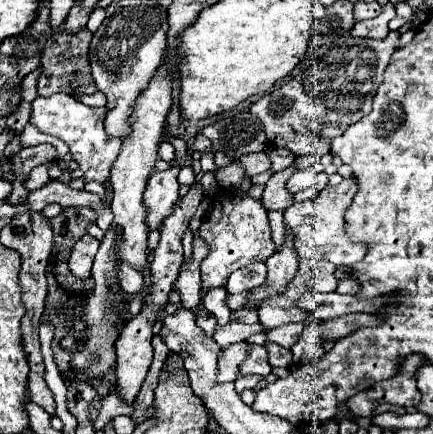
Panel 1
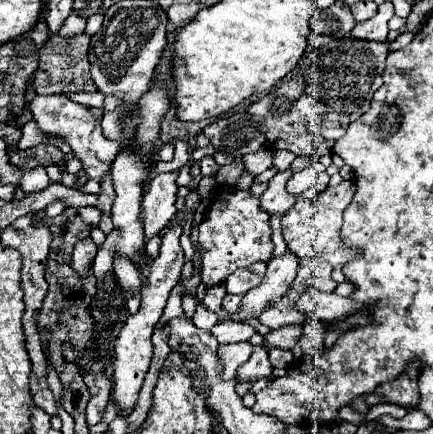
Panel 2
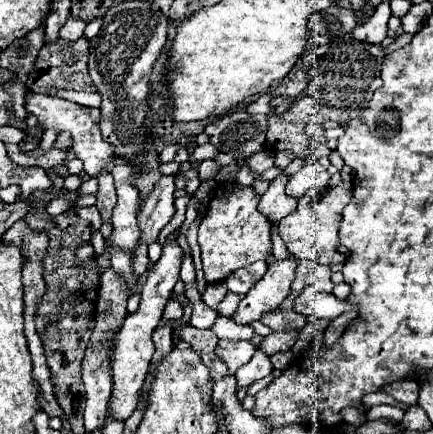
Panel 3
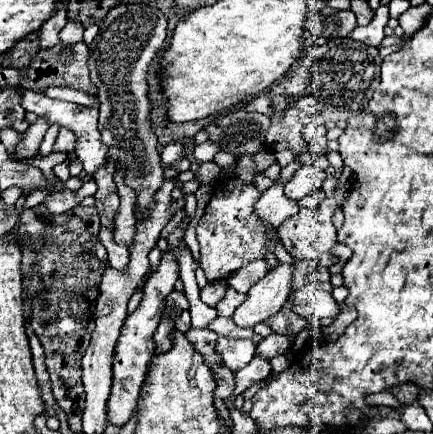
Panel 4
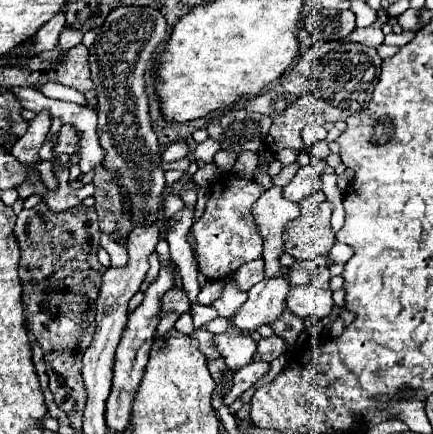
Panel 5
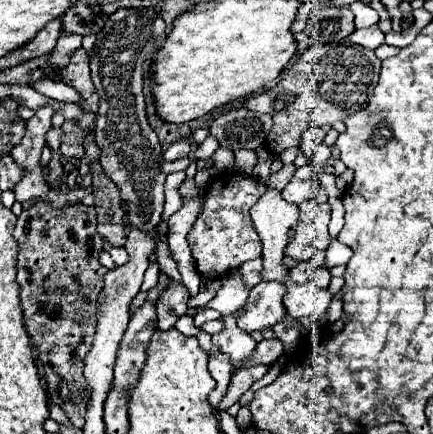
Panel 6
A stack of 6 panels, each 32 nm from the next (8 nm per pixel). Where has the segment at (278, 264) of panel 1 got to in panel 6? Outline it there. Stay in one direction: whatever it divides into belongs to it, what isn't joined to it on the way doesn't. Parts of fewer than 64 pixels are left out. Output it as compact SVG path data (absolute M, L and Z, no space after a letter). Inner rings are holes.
M264 282L254 286L244 306L244 314L238 318L242 330L246 332L266 330L284 320L286 316L286 308L282 304L284 292L286 292L284 284L280 282Z

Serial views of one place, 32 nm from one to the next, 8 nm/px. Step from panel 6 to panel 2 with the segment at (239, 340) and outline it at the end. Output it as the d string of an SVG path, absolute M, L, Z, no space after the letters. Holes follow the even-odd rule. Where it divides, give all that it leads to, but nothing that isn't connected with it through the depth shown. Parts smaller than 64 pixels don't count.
M236 342L236 344L220 344L218 346L218 358L224 364L222 380L236 378L236 370L248 356L252 354L252 344L250 342Z

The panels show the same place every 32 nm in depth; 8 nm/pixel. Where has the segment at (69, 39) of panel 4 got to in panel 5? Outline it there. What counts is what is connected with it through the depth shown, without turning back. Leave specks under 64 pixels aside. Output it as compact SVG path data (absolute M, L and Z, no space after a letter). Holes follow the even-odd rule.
M64 28L62 34L60 34L60 40L58 40L58 48L60 48L60 52L64 54L64 52L68 52L70 48L78 46L80 42L82 42L82 34L80 34L78 30L74 30L74 28Z

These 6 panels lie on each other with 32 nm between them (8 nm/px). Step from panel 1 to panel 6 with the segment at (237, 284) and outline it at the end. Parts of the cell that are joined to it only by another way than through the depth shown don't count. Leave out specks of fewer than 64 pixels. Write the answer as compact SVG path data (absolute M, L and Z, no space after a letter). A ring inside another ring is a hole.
M256 258L256 260L250 260L248 264L240 266L240 274L244 278L244 282L252 288L260 282L260 272L262 272L262 260Z

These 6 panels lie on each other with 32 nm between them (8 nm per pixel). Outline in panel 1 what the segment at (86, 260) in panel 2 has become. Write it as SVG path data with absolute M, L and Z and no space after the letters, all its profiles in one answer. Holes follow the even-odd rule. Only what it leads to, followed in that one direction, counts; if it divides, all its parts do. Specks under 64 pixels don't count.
M86 234L84 238L80 238L72 250L72 256L70 256L70 270L74 276L78 278L88 278L90 276L90 268L92 268L92 262L94 262L94 256L98 252L101 242L98 242L96 238L92 238L90 234Z

